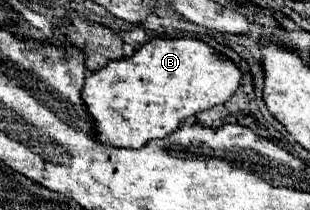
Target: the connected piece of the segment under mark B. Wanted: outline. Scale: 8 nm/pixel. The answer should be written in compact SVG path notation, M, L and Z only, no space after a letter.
M154 38L132 58L112 60L92 72L82 100L94 118L96 138L106 146L142 148L152 138L166 138L186 118L224 104L238 88L242 72L212 46L196 38Z

